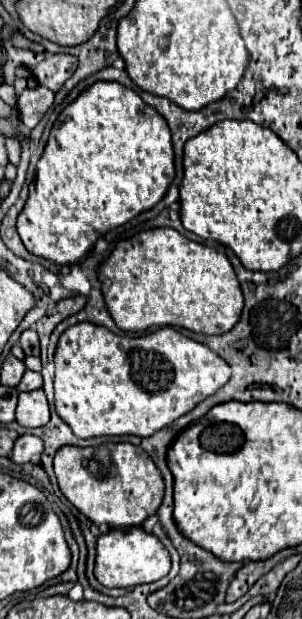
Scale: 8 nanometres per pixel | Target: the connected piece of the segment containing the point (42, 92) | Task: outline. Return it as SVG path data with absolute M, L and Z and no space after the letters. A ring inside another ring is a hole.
M45 87L25 89L17 97L17 109L23 117L23 125L27 129L33 129L43 119L43 115L49 111L49 107L53 105L53 99L55 99L55 93Z

